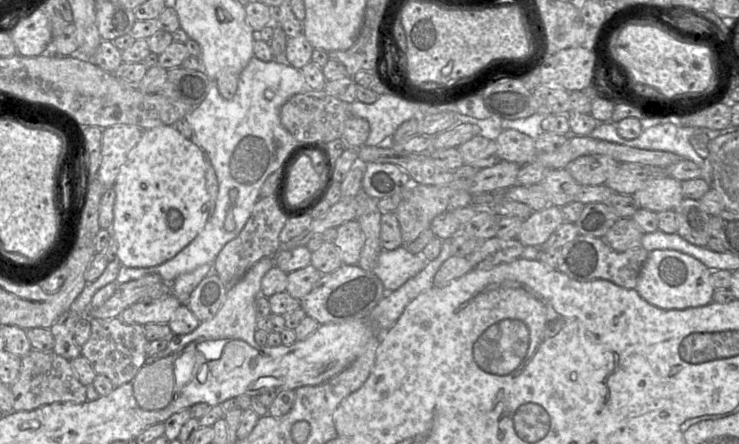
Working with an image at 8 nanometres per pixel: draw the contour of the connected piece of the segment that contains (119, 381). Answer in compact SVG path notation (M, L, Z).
M119 317L90 319L91 333L81 347L81 356L90 362L96 374L108 377L114 387L130 383L147 359L146 347L149 341L145 337L143 325L127 324Z

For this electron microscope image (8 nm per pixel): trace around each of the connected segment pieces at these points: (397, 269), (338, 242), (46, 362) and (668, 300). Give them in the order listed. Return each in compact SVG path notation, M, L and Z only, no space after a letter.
M406 246L392 251L382 250L372 272L382 281L386 292L393 292L426 265L422 255L410 253Z
M356 220L339 225L333 243L336 245L343 264L357 265L365 244L365 235Z
M32 349L22 357L18 377L10 389L13 395L13 411L30 411L53 403L88 401L86 386L78 380L70 361L53 351Z
M668 249L649 252L635 290L651 305L664 310L687 310L712 303L714 286L711 270L695 257Z

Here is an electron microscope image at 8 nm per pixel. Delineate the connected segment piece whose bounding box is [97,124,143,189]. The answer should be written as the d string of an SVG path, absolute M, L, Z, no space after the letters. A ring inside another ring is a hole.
M117 124L102 130L101 162L98 180L108 189L113 187L121 166L142 136L143 130L131 124Z

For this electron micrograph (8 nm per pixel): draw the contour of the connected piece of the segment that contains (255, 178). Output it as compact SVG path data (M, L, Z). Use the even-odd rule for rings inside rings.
M253 56L238 78L236 94L232 99L221 96L216 80L210 80L209 90L203 101L194 107L185 119L193 130L194 142L204 151L214 167L218 181L218 195L215 208L202 231L184 249L170 260L153 267L133 268L121 266L116 278L117 284L139 279L147 274L158 274L164 282L171 283L172 294L181 304L186 304L199 282L213 271L213 262L222 248L236 238L245 226L264 181L279 169L288 152L297 141L280 121L282 106L294 95L312 90L299 69L275 61L263 62Z

